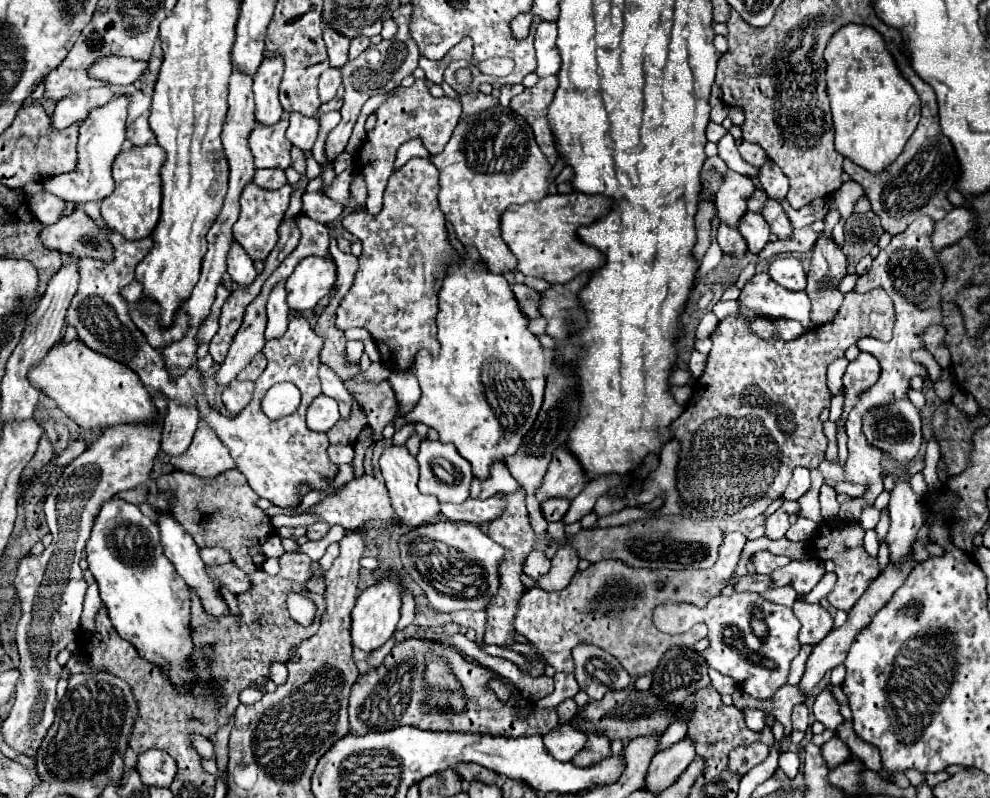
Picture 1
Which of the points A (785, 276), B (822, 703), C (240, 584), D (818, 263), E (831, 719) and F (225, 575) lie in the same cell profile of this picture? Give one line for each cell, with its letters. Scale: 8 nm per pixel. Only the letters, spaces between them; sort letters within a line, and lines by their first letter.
A
B E
C F
D

